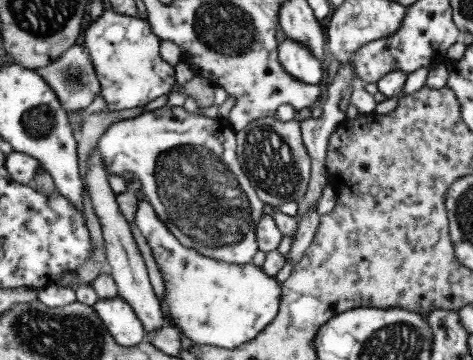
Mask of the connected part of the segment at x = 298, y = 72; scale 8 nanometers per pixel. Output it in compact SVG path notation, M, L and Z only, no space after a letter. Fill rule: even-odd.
M285 37L278 42L276 49L277 60L289 76L305 85L319 84L319 80L323 78L321 62L304 44Z

